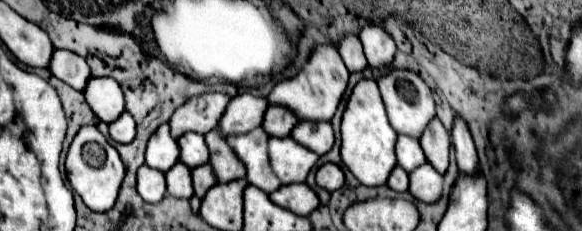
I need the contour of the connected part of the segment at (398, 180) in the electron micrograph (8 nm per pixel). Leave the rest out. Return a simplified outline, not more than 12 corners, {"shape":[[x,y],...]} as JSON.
{"shape":[[397,165],[387,185],[393,191],[409,189],[409,175]]}

